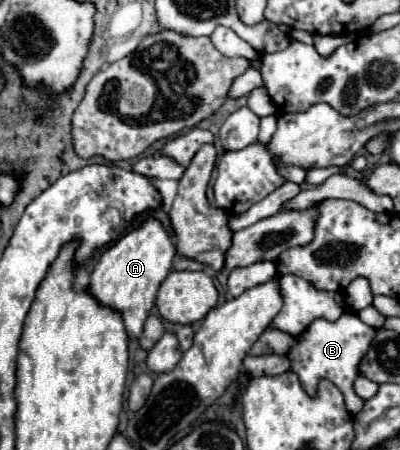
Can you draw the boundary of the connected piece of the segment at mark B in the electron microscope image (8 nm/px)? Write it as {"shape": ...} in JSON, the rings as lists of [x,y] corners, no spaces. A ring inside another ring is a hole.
{"shape":[[[347,310],[335,322],[327,322],[323,318],[309,324],[309,328],[297,338],[297,342],[289,348],[287,358],[291,362],[291,370],[299,376],[303,390],[309,396],[317,396],[317,384],[321,378],[331,380],[345,396],[345,406],[351,414],[357,414],[363,408],[363,400],[353,392],[353,382],[359,376],[357,366],[361,358],[367,354],[367,348],[375,336],[375,330],[359,320],[355,312]]]}

